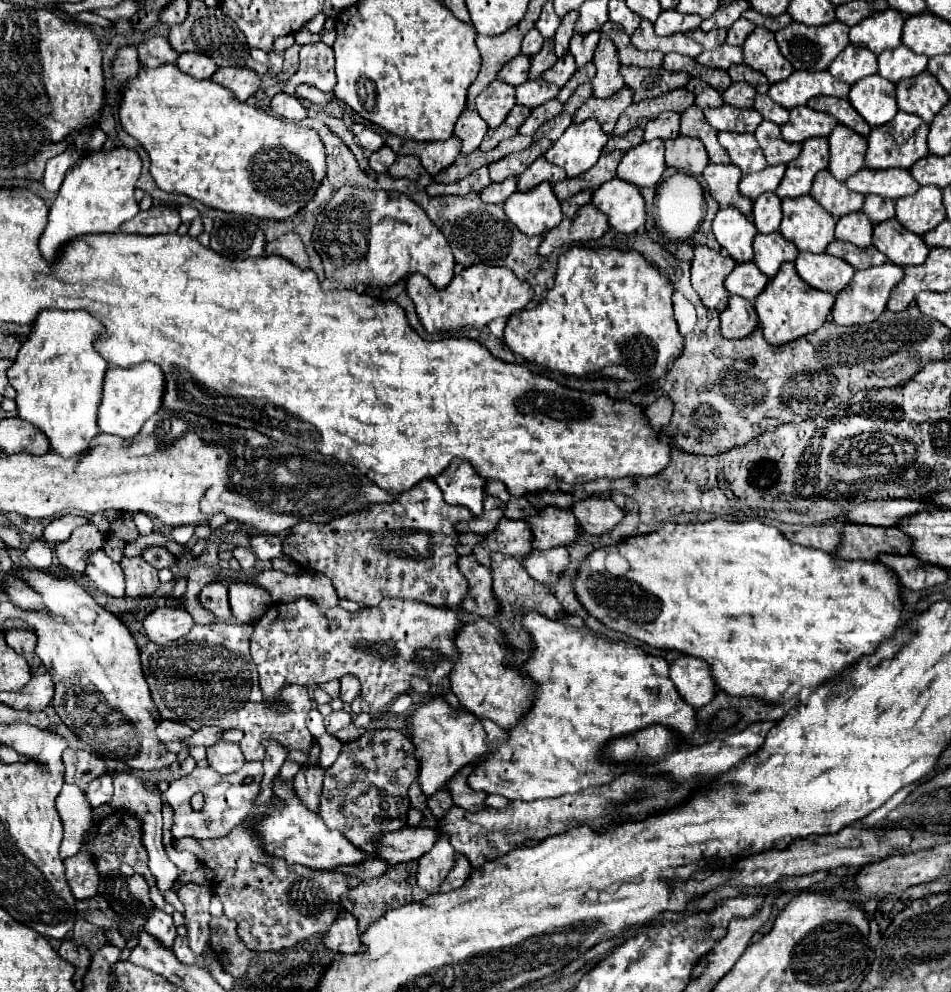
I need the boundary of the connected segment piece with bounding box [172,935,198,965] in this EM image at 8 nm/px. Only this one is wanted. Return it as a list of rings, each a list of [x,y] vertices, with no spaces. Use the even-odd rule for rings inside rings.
[[[178,935],[178,937],[174,939],[172,951],[174,951],[174,955],[176,955],[182,963],[186,963],[186,965],[192,965],[192,963],[198,961],[198,957],[194,955],[194,951],[188,947],[188,937],[180,937],[180,935]]]

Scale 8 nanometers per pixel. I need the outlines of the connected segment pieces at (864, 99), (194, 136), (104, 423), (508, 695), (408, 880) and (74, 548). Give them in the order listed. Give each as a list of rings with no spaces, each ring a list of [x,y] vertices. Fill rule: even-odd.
[[[870,75],[870,79],[858,81],[848,95],[852,107],[864,117],[870,127],[880,127],[894,119],[898,107],[894,103],[896,85],[880,75]]]
[[[162,65],[162,67],[156,67],[156,69],[146,69],[142,67],[142,71],[138,73],[136,79],[132,79],[124,91],[122,91],[122,101],[120,101],[120,125],[122,129],[132,135],[134,139],[140,141],[140,145],[150,153],[150,175],[154,179],[154,183],[166,191],[166,193],[182,193],[182,195],[188,195],[200,203],[204,203],[206,207],[212,207],[212,209],[220,209],[220,211],[226,211],[226,213],[236,213],[236,215],[254,215],[258,219],[272,219],[272,221],[284,221],[292,215],[296,215],[300,209],[304,209],[318,185],[322,183],[322,179],[326,177],[326,151],[324,151],[324,145],[318,137],[316,131],[312,129],[306,129],[306,127],[300,127],[296,123],[286,123],[274,115],[268,115],[266,111],[262,109],[256,109],[256,107],[250,107],[248,103],[242,103],[234,97],[232,91],[226,91],[222,87],[218,87],[218,83],[214,81],[200,81],[200,79],[194,79],[182,71],[178,71],[176,65]]]
[[[144,361],[130,367],[110,367],[104,379],[104,393],[98,411],[98,427],[102,433],[118,437],[134,437],[146,419],[162,407],[162,369]]]
[[[476,619],[476,621],[462,623],[456,629],[454,645],[458,651],[458,661],[454,669],[450,671],[448,679],[450,679],[452,693],[458,697],[460,705],[468,709],[470,713],[474,713],[478,719],[490,719],[502,729],[512,727],[512,723],[516,723],[522,717],[522,711],[530,707],[530,695],[534,695],[534,687],[530,687],[530,679],[522,679],[522,675],[518,675],[518,669],[514,667],[514,663],[516,661],[522,663],[526,655],[522,651],[510,651],[506,643],[502,643],[502,635],[498,635],[498,627],[492,625],[488,619]]]
[[[408,861],[408,863],[402,863],[402,865],[388,867],[386,875],[362,881],[360,885],[356,885],[356,887],[346,891],[346,895],[342,897],[342,905],[344,905],[346,911],[350,911],[358,919],[358,929],[360,931],[366,931],[366,927],[374,919],[382,917],[388,909],[402,907],[402,905],[406,905],[410,901],[422,901],[422,899],[428,897],[428,893],[424,889],[418,889],[416,867],[418,867],[418,861]]]
[[[92,523],[82,525],[72,531],[70,539],[56,543],[56,557],[62,567],[66,567],[72,573],[82,573],[86,569],[86,559],[102,549],[106,543],[106,535]]]

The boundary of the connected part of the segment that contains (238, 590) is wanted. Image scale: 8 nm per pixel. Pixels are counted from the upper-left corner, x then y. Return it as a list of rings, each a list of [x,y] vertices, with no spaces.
[[[230,583],[228,599],[232,617],[238,623],[256,623],[262,617],[262,611],[266,611],[266,607],[272,603],[270,595],[252,583]]]

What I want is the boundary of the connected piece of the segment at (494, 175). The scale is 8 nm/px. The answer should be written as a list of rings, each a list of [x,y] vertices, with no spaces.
[[[540,139],[536,143],[532,143],[526,151],[518,151],[514,155],[508,155],[506,159],[500,159],[498,163],[492,163],[488,169],[490,169],[490,179],[492,183],[500,183],[504,181],[506,177],[514,175],[522,175],[540,155],[544,155],[548,149],[552,147],[552,141],[550,139]]]

